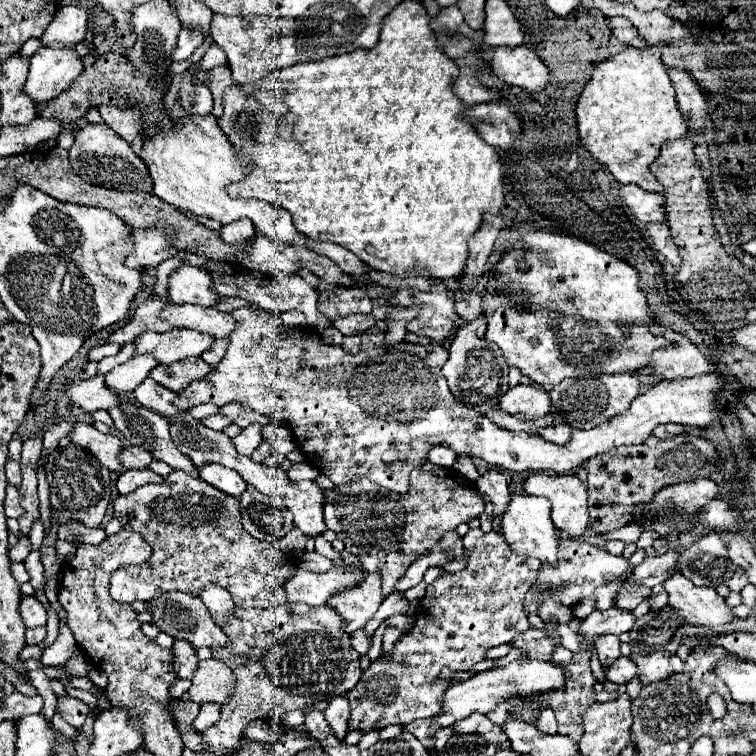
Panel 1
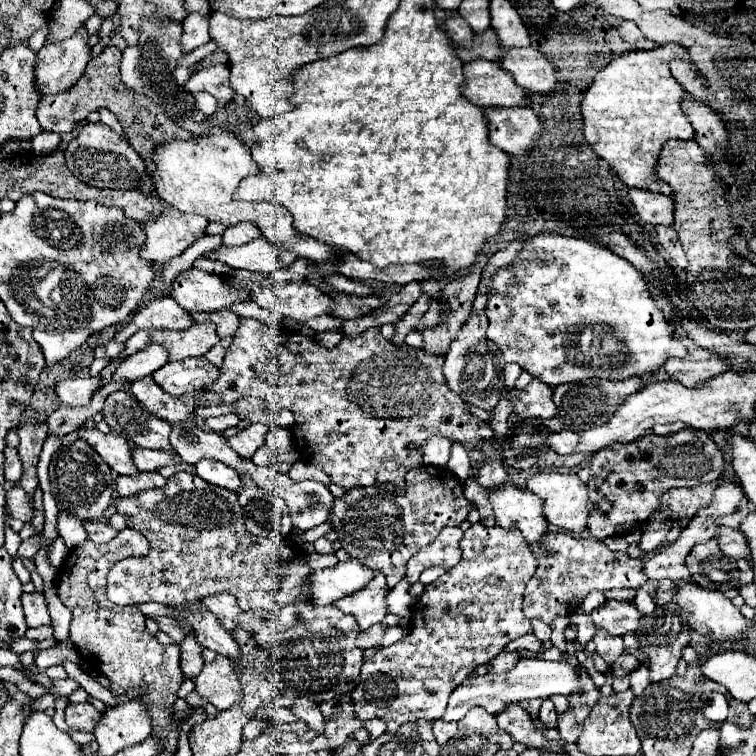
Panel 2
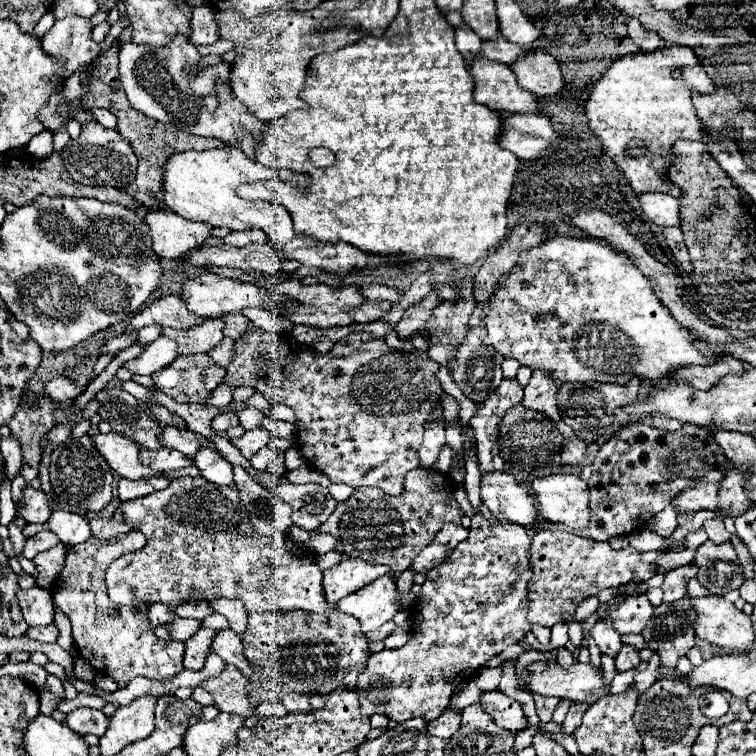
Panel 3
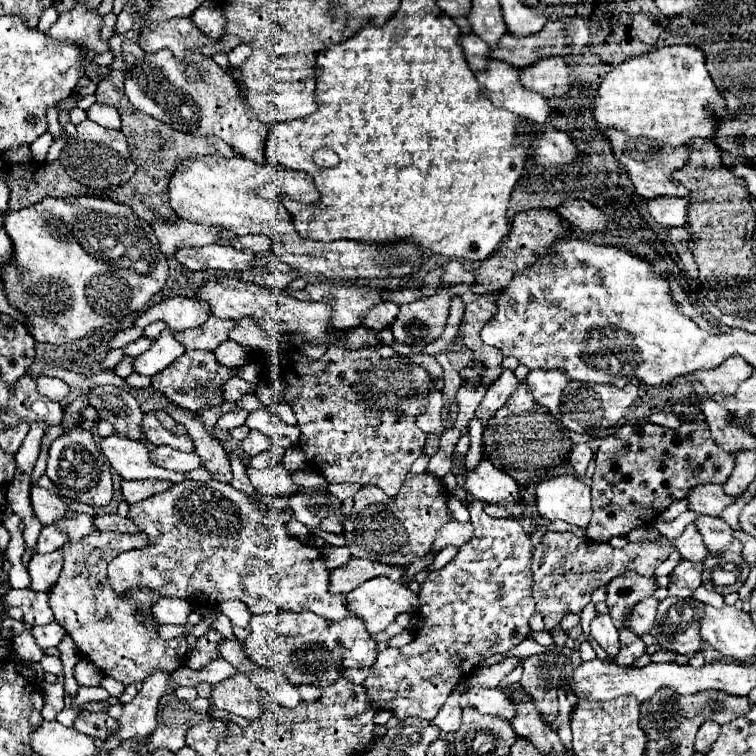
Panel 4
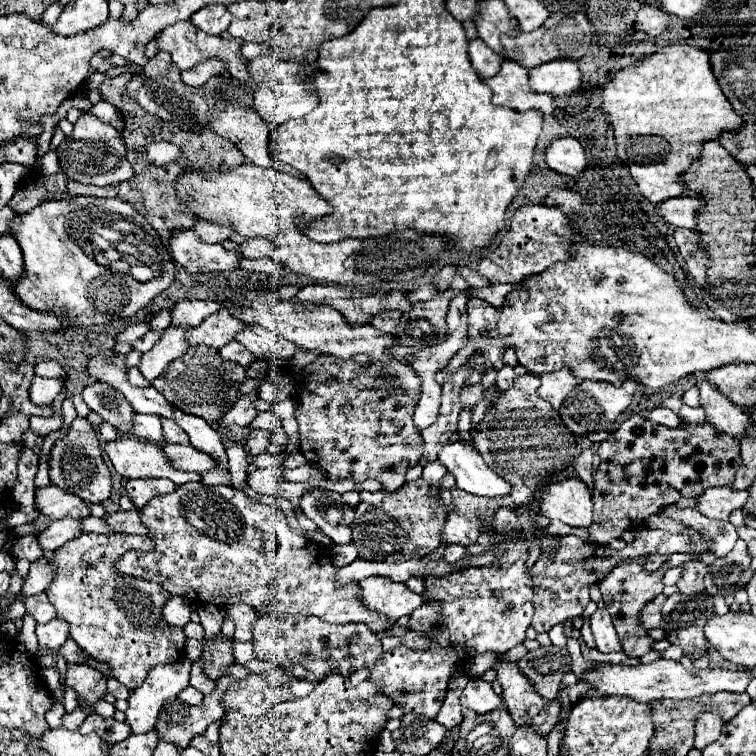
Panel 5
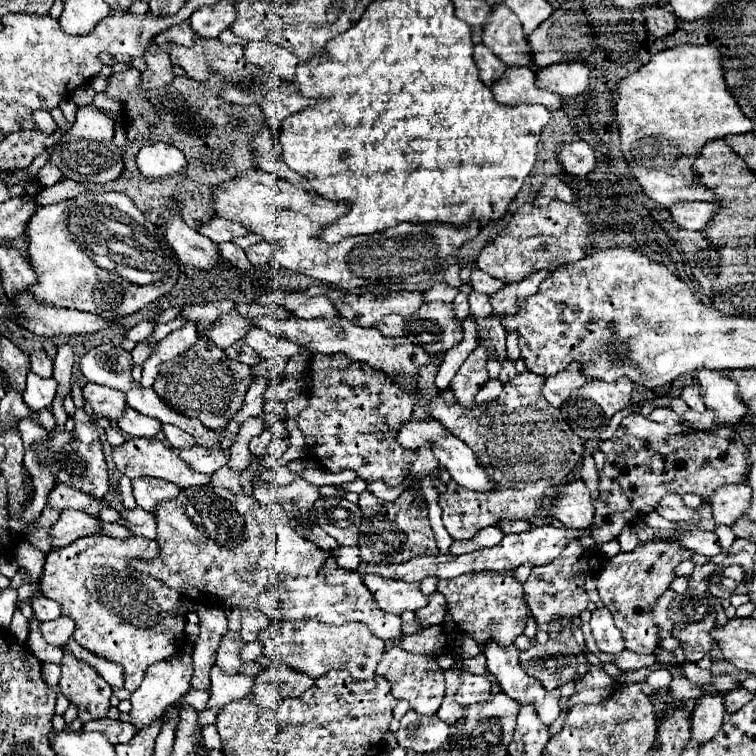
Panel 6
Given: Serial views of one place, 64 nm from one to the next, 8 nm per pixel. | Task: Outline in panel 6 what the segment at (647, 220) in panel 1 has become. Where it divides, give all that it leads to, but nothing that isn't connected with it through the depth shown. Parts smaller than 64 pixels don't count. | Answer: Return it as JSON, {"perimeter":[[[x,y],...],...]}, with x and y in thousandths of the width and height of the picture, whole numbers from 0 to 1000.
{"perimeter":[[[902,267],[886,272],[886,283],[907,304],[931,304],[950,283],[950,272],[939,267]]]}

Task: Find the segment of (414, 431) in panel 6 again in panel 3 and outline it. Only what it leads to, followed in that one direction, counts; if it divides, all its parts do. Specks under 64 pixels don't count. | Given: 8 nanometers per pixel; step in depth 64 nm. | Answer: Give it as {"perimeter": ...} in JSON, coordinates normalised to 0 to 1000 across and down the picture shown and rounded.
{"perimeter":[[[640,624],[635,635],[635,659],[659,688],[672,688],[701,698],[709,690],[709,672],[701,646],[685,640],[680,627]]]}

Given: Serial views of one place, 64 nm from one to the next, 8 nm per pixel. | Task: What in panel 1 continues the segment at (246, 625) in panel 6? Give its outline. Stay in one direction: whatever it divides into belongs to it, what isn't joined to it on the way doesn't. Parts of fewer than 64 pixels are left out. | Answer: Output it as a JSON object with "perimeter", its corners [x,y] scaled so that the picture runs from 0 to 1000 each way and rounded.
{"perimeter":[[[278,775],[278,778],[272,778],[270,780],[270,786],[265,786],[265,794],[270,796],[270,802],[278,807],[278,812],[283,815],[283,820],[286,823],[291,823],[291,825],[299,825],[299,810],[304,810],[304,807],[310,807],[312,804],[312,799],[310,799],[310,794],[304,791],[304,786],[299,783],[299,780],[291,780],[291,778],[286,778],[286,775]]]}

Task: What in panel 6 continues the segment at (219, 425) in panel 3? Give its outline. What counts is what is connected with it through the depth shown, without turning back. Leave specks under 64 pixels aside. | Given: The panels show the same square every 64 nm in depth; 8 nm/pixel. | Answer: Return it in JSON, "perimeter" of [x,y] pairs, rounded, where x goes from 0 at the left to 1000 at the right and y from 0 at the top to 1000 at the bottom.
{"perimeter":[[[341,497],[341,500],[336,500],[336,505],[328,513],[328,521],[325,521],[325,529],[323,529],[323,537],[320,537],[320,545],[315,545],[315,550],[310,550],[312,558],[320,561],[325,553],[344,550],[347,548],[349,519],[354,516],[357,505],[360,505],[360,497]]]}

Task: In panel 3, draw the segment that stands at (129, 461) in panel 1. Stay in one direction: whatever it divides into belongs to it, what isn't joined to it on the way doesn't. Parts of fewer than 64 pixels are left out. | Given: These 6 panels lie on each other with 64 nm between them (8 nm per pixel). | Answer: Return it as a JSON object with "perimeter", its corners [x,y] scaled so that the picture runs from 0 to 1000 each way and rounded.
{"perimeter":[[[193,593],[193,595],[188,595],[188,608],[198,619],[214,622],[214,624],[257,616],[254,606],[249,606],[249,603],[243,603],[243,601],[233,598],[233,595],[225,595],[225,593],[209,593],[209,595],[196,595]]]}

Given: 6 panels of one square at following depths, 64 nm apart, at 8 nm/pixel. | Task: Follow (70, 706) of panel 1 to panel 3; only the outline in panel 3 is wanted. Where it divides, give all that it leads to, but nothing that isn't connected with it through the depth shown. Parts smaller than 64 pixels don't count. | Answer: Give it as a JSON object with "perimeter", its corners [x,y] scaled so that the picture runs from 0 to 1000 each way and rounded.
{"perimeter":[[[103,937],[98,942],[90,944],[87,958],[103,968],[103,971],[127,971],[135,974],[143,960],[146,960],[146,950],[138,947],[138,942],[132,939],[122,939],[122,937]]]}

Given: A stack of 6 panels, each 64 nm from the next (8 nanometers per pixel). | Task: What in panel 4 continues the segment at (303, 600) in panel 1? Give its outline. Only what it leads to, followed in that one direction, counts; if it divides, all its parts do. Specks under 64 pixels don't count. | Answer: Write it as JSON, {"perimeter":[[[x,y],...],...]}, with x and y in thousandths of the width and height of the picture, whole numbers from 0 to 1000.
{"perimeter":[[[466,738],[460,746],[439,754],[437,759],[437,783],[447,786],[460,786],[463,780],[468,780],[474,772],[479,772],[479,767],[489,767],[489,762],[511,762],[516,767],[529,770],[534,765],[534,757],[540,754],[540,749],[513,749],[513,746],[500,746],[492,741],[474,741]]]}

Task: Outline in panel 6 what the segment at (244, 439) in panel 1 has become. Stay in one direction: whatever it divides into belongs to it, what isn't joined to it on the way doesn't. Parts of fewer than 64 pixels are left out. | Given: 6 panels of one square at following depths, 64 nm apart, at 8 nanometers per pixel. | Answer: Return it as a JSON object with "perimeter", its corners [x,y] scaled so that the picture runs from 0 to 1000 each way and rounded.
{"perimeter":[[[349,569],[344,577],[333,579],[333,585],[331,585],[331,598],[333,598],[333,603],[341,603],[341,606],[349,603],[357,585],[360,585],[360,577],[357,577],[354,569]]]}

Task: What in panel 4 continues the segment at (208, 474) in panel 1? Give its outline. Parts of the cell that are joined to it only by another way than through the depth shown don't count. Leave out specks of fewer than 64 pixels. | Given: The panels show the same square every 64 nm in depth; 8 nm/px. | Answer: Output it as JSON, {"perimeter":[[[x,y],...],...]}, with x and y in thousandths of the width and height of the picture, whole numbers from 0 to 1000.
{"perimeter":[[[222,534],[214,540],[217,545],[222,545],[235,561],[241,561],[249,574],[251,582],[257,585],[257,598],[262,603],[267,603],[267,608],[272,608],[270,619],[278,622],[280,627],[286,627],[288,635],[294,638],[304,638],[307,635],[307,624],[304,624],[304,611],[302,611],[302,601],[294,593],[291,582],[270,563],[267,556],[262,556],[259,548],[246,545],[230,534]]]}

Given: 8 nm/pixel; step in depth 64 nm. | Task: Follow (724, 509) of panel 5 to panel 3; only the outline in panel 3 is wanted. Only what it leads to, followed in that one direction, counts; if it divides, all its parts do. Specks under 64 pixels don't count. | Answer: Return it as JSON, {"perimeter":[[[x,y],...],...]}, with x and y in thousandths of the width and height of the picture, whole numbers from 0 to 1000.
{"perimeter":[[[923,635],[892,661],[892,669],[899,675],[899,680],[923,677],[923,675],[947,675],[950,648],[952,648],[952,640],[937,640]]]}

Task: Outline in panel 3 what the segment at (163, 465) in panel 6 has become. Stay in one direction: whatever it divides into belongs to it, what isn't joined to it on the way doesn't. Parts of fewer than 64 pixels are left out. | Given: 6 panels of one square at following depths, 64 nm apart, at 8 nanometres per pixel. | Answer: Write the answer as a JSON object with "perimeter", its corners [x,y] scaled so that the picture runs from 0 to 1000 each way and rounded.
{"perimeter":[[[153,571],[127,574],[127,577],[122,577],[122,585],[130,593],[130,598],[140,606],[140,611],[148,616],[148,622],[167,635],[217,630],[217,624],[209,624],[209,622],[188,614],[185,590],[177,587],[177,582],[172,582],[167,577],[156,577]]]}

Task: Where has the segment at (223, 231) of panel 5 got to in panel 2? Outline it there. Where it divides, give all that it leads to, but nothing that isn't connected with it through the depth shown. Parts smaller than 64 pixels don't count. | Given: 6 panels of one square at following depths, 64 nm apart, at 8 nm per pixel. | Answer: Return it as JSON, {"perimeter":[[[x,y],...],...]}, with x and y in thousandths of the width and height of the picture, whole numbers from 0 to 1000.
{"perimeter":[[[220,272],[214,283],[198,288],[190,296],[193,320],[185,333],[188,341],[201,347],[222,347],[270,312],[275,291],[265,286],[246,286],[233,275]]]}

